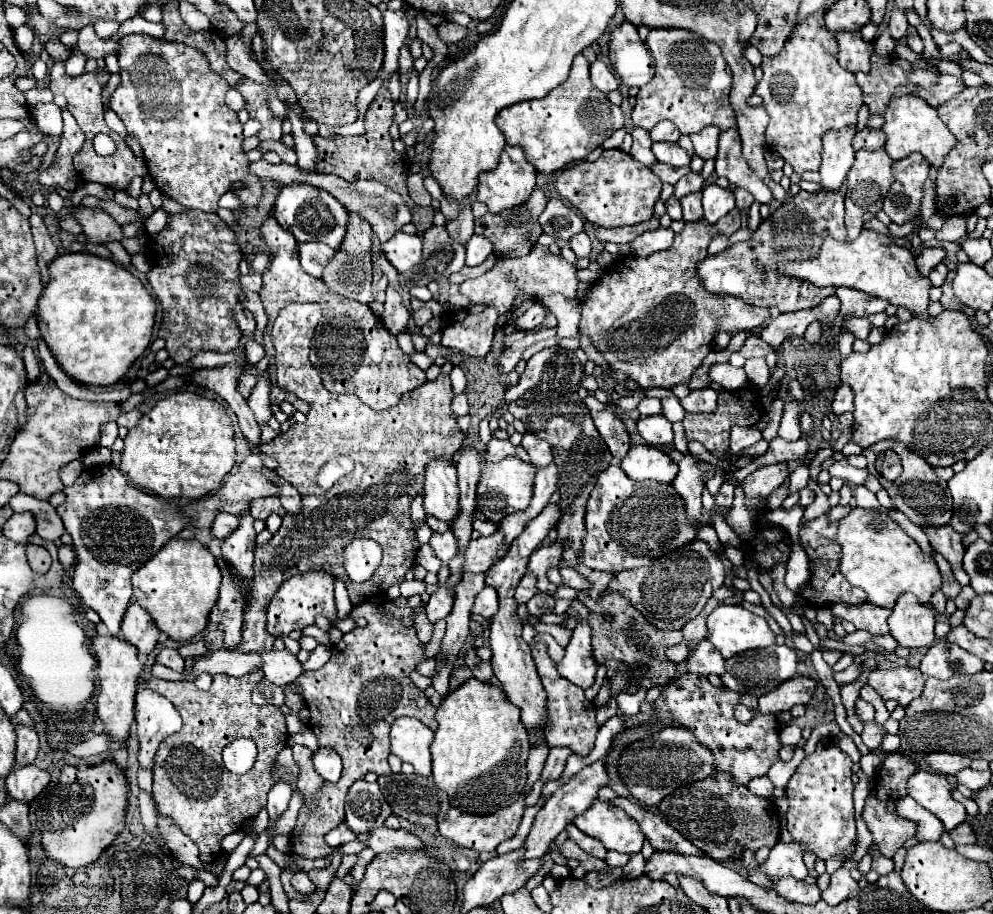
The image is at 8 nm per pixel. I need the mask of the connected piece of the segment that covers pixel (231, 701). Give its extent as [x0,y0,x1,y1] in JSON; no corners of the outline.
[149,670,287,862]

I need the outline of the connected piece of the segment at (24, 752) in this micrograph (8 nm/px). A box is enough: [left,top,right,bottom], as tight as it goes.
[15,726,39,766]

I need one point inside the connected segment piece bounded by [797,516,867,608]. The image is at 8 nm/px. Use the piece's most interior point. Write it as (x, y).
(826, 586)

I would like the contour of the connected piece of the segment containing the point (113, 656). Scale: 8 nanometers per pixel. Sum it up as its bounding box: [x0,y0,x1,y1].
[93,636,143,740]

